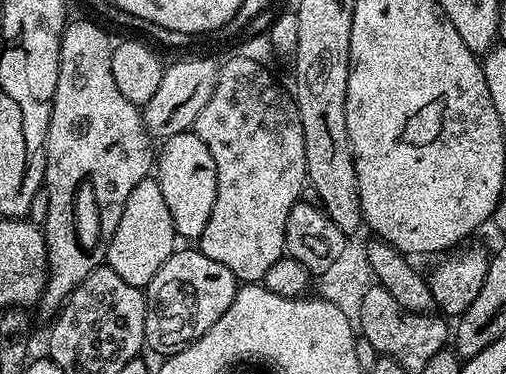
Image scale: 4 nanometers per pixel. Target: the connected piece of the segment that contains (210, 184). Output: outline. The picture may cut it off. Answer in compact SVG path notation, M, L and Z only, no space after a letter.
M193 130L161 140L160 150L156 155L156 178L160 193L164 193L164 202L168 204L168 213L172 213L175 236L182 238L183 235L190 241L198 240L204 233L204 225L208 225L208 217L212 217L218 184L216 161L208 145L204 145L204 141L200 141Z

